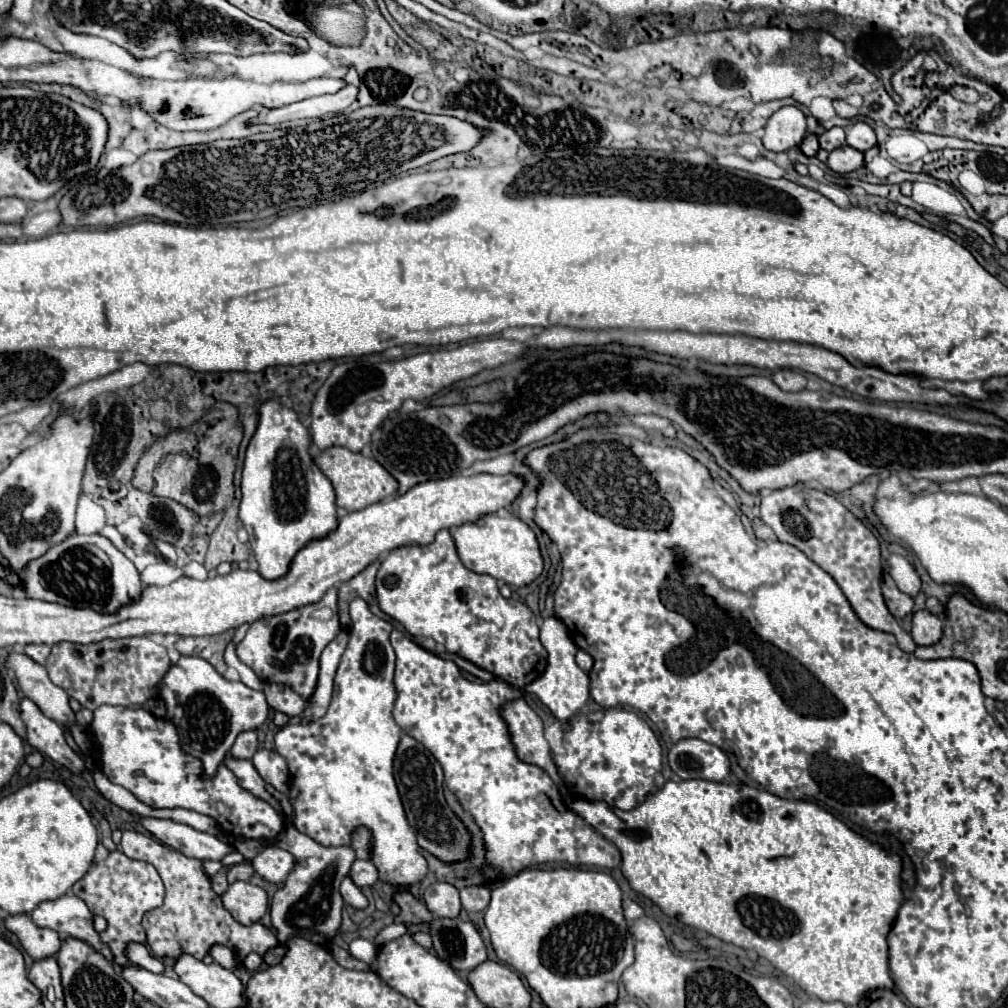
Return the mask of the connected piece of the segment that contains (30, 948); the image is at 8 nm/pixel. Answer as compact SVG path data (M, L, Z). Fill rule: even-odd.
M8 915L4 923L6 929L10 929L18 937L20 945L32 959L56 955L60 947L60 935L56 931L38 927L28 915Z

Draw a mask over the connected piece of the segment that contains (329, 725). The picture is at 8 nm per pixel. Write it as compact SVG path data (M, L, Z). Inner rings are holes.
M364 599L350 603L350 641L342 655L342 661L334 679L334 695L328 713L322 719L306 725L286 725L276 733L276 751L288 761L290 767L290 799L294 807L294 827L300 833L310 835L314 841L326 847L350 843L350 835L356 827L368 827L374 835L374 865L380 871L380 879L394 887L412 885L424 879L428 873L426 859L420 855L420 847L414 831L408 825L404 805L394 781L394 753L402 737L402 729L392 717L396 687L394 687L394 663L396 655L390 645L392 625L376 617Z

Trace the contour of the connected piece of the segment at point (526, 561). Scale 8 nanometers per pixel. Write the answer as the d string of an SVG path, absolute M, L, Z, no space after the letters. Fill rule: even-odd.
M496 513L482 515L478 521L458 527L452 533L452 537L458 547L462 563L474 573L492 575L494 579L502 579L508 585L524 587L530 585L534 579L538 579L540 573L544 571L544 559L534 531L514 515L506 517L498 517Z

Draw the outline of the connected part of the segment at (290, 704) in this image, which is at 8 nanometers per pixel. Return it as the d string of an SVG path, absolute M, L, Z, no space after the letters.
M266 683L264 685L264 695L268 699L268 705L274 711L286 713L288 717L300 717L306 709L306 701L300 695L296 695L294 691L290 691L290 687L286 687L286 685Z

